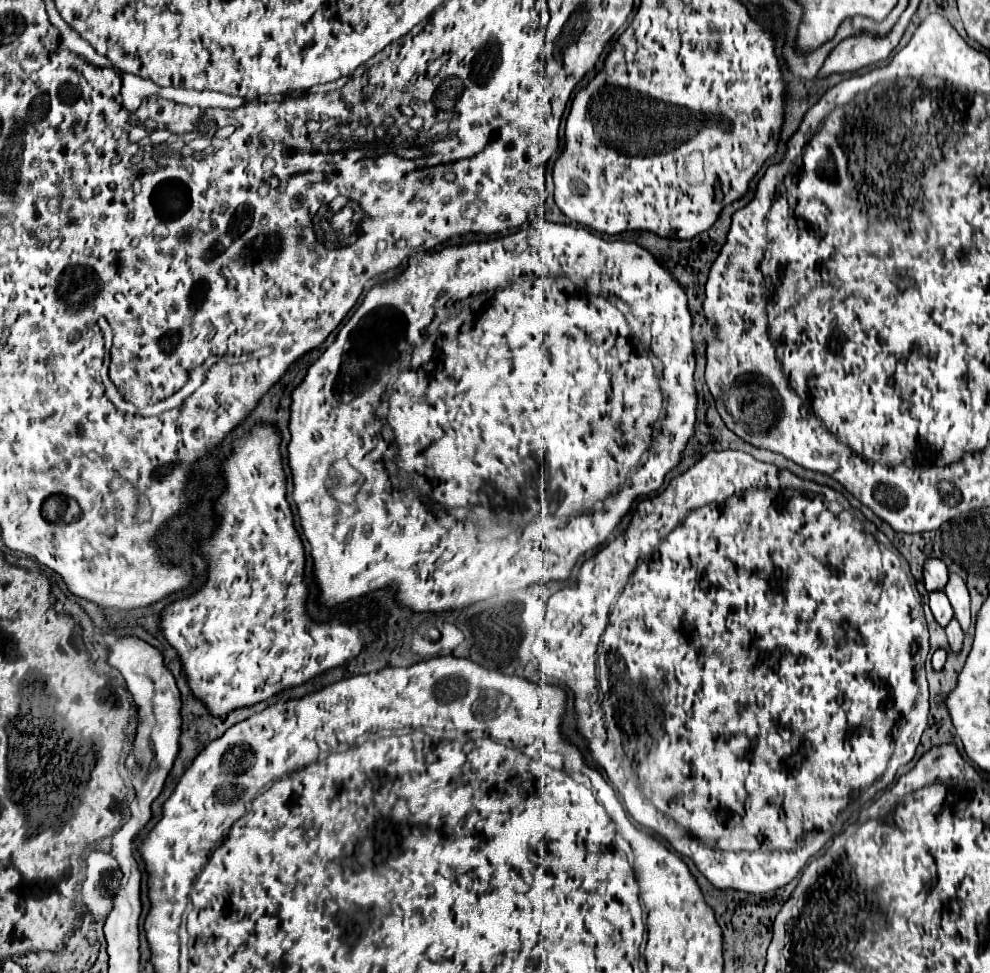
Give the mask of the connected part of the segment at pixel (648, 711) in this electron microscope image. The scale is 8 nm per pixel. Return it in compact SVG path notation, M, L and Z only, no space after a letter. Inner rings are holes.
M726 449L726 451L710 451L710 453L706 453L684 475L672 479L672 483L666 487L666 491L662 491L660 495L656 495L652 499L642 501L636 507L636 511L632 515L632 523L624 531L624 535L616 537L616 541L608 543L602 551L598 551L594 557L590 557L590 559L586 559L582 563L576 585L574 587L566 587L562 591L556 591L550 597L548 607L546 607L546 617L544 617L544 621L542 621L540 629L538 629L538 637L536 637L534 645L532 645L532 653L538 659L540 671L546 677L560 679L562 683L566 683L574 691L574 707L576 707L576 713L578 713L578 729L586 737L594 761L606 771L606 775L608 775L608 779L624 806L626 815L632 825L647 831L657 839L659 839L660 835L660 840L668 841L678 853L690 857L696 863L696 867L700 869L700 873L714 887L718 887L718 889L738 889L738 891L746 891L746 893L768 893L768 891L774 891L774 889L780 889L780 887L788 885L798 875L798 871L804 867L804 863L810 857L820 853L820 849L828 841L832 841L834 835L842 832L843 825L848 821L846 819L850 818L854 811L869 803L877 792L886 789L892 784L898 767L902 767L902 765L906 765L906 763L910 763L914 759L916 749L920 745L920 737L922 737L924 729L928 727L930 709L927 677L926 681L922 683L922 687L918 683L918 671L922 671L922 663L916 661L916 655L918 655L918 649L920 649L920 637L928 637L929 643L930 635L923 611L922 599L920 593L916 591L916 580L911 575L907 560L872 521L868 521L858 509L854 509L842 493L838 493L838 491L834 491L830 487L824 487L824 485L818 485L818 483L812 483L812 481L804 481L804 479L796 477L794 473L790 473L788 469L780 469L780 467L776 467L772 463L758 461L758 459L754 459L748 453ZM762 567L770 567L770 575ZM858 673L860 675L868 675L868 681L858 685ZM796 721L800 721L800 729L802 731L798 731L798 727L794 727Z

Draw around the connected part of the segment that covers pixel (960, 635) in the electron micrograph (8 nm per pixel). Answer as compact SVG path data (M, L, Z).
M952 619L948 625L946 625L946 635L948 635L948 641L950 641L950 649L952 651L960 651L962 649L962 639L964 639L964 631L960 627L960 623L956 619Z

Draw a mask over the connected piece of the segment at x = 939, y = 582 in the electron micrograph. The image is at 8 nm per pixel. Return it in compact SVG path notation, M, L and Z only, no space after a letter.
M926 559L922 573L924 573L924 585L928 591L944 589L948 581L948 569L940 559Z

